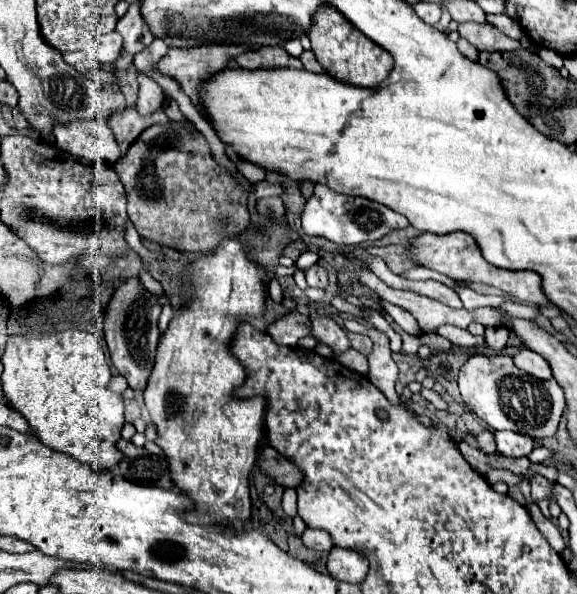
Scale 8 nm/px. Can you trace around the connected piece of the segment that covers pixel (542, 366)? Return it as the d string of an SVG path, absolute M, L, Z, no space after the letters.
M521 348L515 356L515 366L523 372L527 372L529 376L533 378L539 378L539 380L549 380L553 374L551 374L551 366L545 362L543 356L535 354L533 350L527 350L527 348Z

